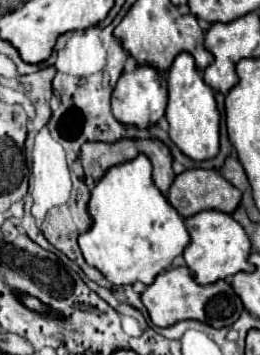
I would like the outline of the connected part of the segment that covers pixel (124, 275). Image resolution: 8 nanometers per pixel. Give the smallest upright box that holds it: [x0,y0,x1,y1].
[78,153,190,285]

